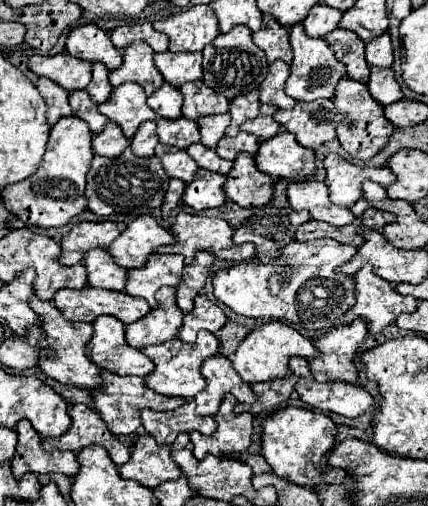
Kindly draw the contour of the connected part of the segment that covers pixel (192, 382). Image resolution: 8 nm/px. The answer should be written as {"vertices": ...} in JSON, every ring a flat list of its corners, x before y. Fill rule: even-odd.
{"vertices":[[200,330,198,340,194,344,186,344,186,342,182,342,178,338,172,338,172,340,162,342,162,344,146,346,142,352,154,362,154,372,144,378,144,384,148,388,156,390,158,394,170,396,170,398,176,398,176,396,180,396,180,398,194,398,206,386,202,374,200,374,200,366,202,366,202,362,208,356,218,354,218,340,214,338,214,334]]}

